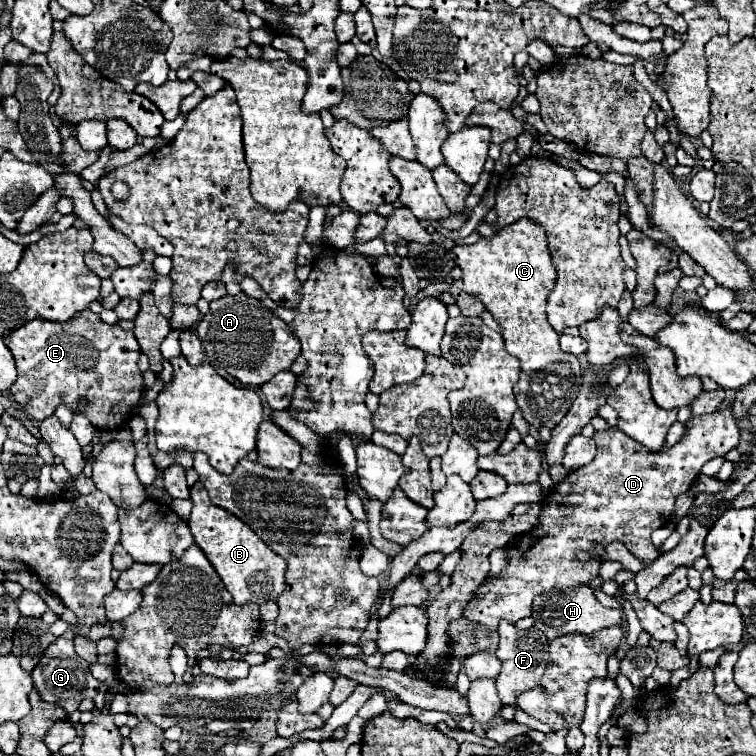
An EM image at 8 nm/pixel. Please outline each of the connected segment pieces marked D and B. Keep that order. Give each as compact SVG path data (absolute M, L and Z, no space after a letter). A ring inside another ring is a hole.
M732 408L718 410L714 414L704 416L692 416L688 420L686 436L672 448L662 448L662 452L648 452L642 444L628 438L620 428L608 428L604 432L596 432L594 440L598 440L598 454L596 458L582 466L580 470L570 472L560 484L556 484L544 498L542 512L540 512L540 524L534 526L530 532L516 538L512 544L512 550L504 550L508 566L498 576L486 576L486 580L476 588L474 596L468 606L464 608L462 616L474 624L476 628L484 628L484 632L494 634L498 630L500 620L508 620L510 624L516 624L520 618L530 616L532 612L532 600L540 592L548 590L562 590L572 588L580 584L588 584L590 580L600 574L602 560L592 552L594 544L610 544L610 542L622 542L644 566L650 566L658 556L658 548L650 542L652 530L664 526L674 510L674 502L680 494L684 494L692 482L698 478L700 468L718 456L726 456L732 448L736 448L736 442L740 442L738 426L732 418ZM576 550L584 550L590 554L588 560L580 560L576 556Z
M200 482L190 488L190 500L192 514L188 526L194 536L194 542L202 548L202 552L222 578L226 590L232 594L234 604L264 604L268 600L276 600L286 588L284 558L272 552L240 518L236 518L228 510L214 506Z

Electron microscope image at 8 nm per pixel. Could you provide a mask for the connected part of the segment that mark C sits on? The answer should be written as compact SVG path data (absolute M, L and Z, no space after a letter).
M522 218L520 222L514 222L512 226L506 226L504 230L498 230L494 234L494 238L490 238L490 240L480 238L472 246L454 246L452 252L456 256L456 264L462 268L464 292L474 296L476 300L480 300L486 306L486 310L494 316L494 320L502 328L500 334L504 338L506 352L516 356L522 362L524 372L528 372L528 374L542 372L554 362L566 362L566 364L570 364L572 370L576 370L574 372L576 376L580 374L580 366L576 362L578 358L572 356L572 354L564 354L560 350L558 334L546 320L546 300L548 300L548 294L552 292L554 282L556 282L556 266L552 264L552 256L550 256L550 250L548 250L548 240L546 240L546 234L544 234L542 226L536 226L528 218Z

